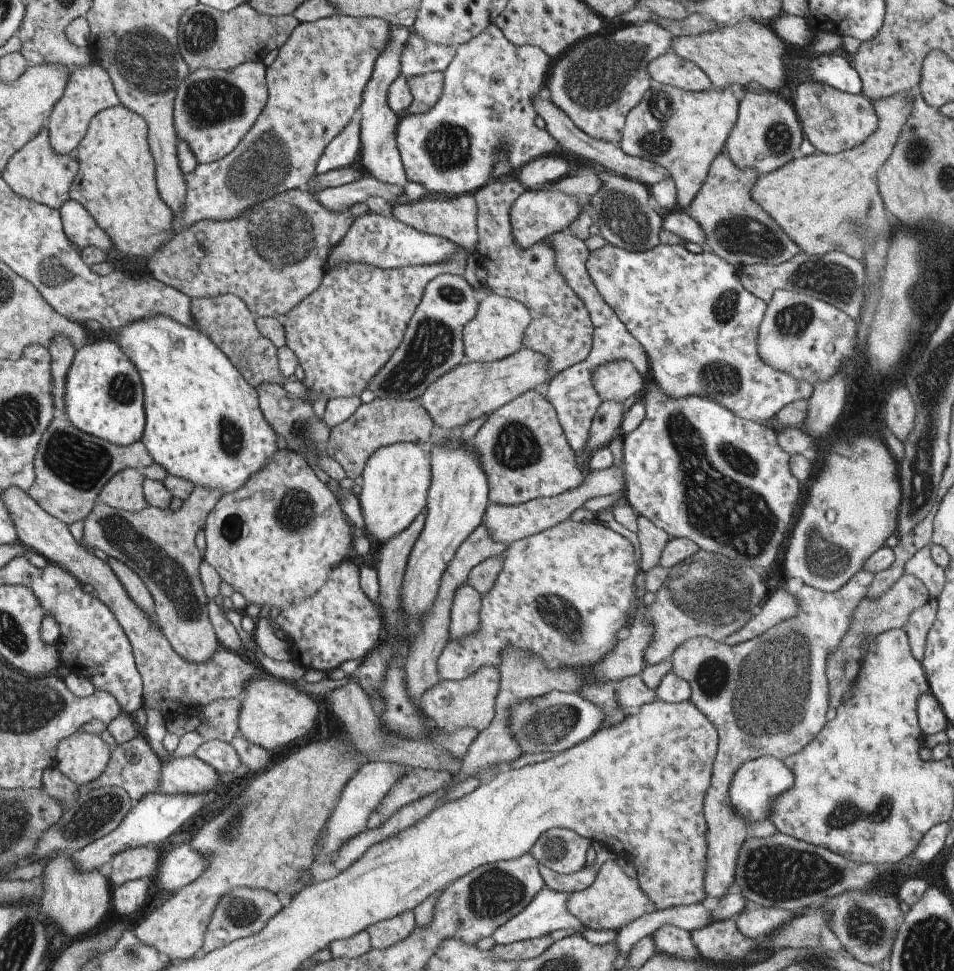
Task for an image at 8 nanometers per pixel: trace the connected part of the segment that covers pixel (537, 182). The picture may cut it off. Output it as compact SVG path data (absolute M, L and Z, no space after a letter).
M564 154L545 155L523 165L517 174L517 180L525 190L539 191L560 180L567 170L569 170L569 162Z

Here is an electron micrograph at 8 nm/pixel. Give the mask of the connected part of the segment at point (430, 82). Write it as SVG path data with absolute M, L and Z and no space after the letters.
M442 73L407 76L412 99L406 108L406 114L427 112L436 102L442 91Z

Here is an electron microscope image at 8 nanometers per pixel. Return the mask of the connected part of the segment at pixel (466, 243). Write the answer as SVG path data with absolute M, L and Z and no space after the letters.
M472 194L456 197L425 197L416 201L392 204L392 216L399 222L414 228L422 233L437 235L458 244L467 254L474 252L477 246L476 233L476 204Z

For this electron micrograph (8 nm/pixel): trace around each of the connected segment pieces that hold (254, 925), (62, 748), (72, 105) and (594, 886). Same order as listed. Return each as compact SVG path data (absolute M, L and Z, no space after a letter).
M237 887L222 894L216 907L210 914L209 924L205 929L204 943L199 954L207 954L215 949L258 933L283 907L274 892L262 888Z
M77 730L57 743L54 766L80 789L103 772L110 751L97 735Z
M87 63L74 66L68 77L61 96L53 103L46 125L48 141L57 154L74 154L76 146L85 134L89 119L104 108L119 105L120 101L114 93L112 82L100 64Z
M605 861L596 879L585 890L569 894L565 906L568 913L589 930L618 930L643 913L654 910L653 903L641 892L638 882L626 876L615 861Z

